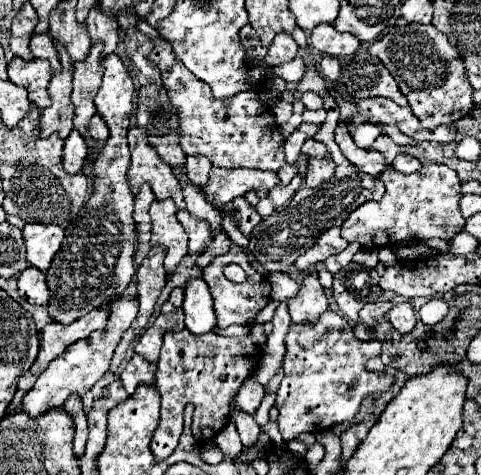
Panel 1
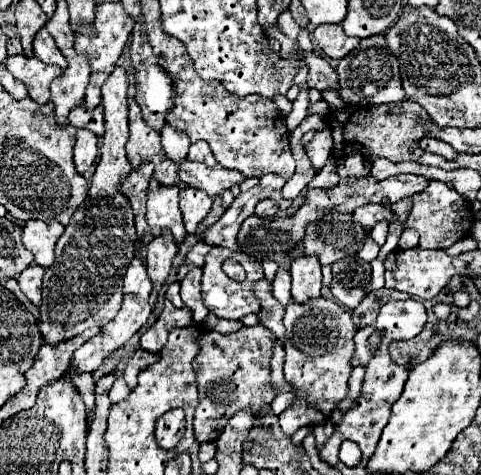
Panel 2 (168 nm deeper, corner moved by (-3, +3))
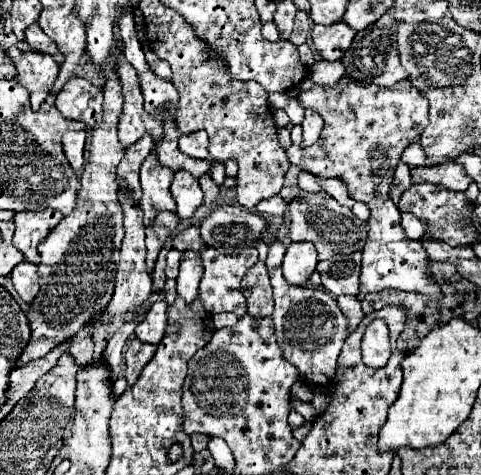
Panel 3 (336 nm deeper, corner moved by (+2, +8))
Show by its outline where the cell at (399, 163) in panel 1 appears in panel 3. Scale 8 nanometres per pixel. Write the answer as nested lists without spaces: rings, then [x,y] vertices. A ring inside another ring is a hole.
[[[343,76],[335,86],[315,84],[311,90],[299,96],[299,102],[301,106],[319,112],[325,126],[313,146],[287,148],[289,162],[313,176],[343,180],[349,196],[357,202],[365,202],[371,212],[367,220],[369,236],[363,246],[363,268],[357,298],[363,300],[367,294],[381,292],[385,288],[439,298],[439,286],[427,276],[429,258],[419,242],[405,236],[401,218],[397,216],[401,212],[389,198],[393,174],[403,150],[409,146],[411,138],[417,138],[427,126],[427,96],[423,96],[423,92],[419,92],[419,88],[415,88],[409,80],[385,88],[375,84],[359,84],[351,76]]]

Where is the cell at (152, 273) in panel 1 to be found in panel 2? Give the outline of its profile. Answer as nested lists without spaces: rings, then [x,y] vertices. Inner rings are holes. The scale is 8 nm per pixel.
[[[164,231],[160,237],[156,237],[146,247],[146,269],[148,269],[148,277],[152,281],[152,295],[150,295],[152,309],[156,307],[158,291],[162,289],[162,285],[170,273],[172,259],[176,253],[178,253],[178,247],[172,241],[172,233],[168,233],[168,231]]]

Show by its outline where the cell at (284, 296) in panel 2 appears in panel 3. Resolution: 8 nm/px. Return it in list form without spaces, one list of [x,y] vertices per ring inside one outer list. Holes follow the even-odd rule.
[[[277,238],[277,240],[273,240],[273,242],[269,244],[269,254],[267,254],[267,260],[265,260],[267,268],[279,266],[279,264],[283,262],[283,256],[285,256],[285,246],[283,246],[283,242]]]

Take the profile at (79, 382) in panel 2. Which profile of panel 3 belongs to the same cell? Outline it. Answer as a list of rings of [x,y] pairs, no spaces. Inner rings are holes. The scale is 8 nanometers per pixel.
[[[87,322],[75,336],[73,336],[73,342],[69,346],[69,352],[71,356],[75,356],[77,364],[83,366],[83,364],[89,364],[93,360],[93,340],[91,340],[91,332],[93,330],[93,324]]]

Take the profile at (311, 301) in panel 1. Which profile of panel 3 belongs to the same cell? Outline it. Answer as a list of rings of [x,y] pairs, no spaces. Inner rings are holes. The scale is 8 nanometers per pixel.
[[[291,242],[283,258],[283,276],[289,284],[303,286],[317,266],[317,252],[311,242]]]

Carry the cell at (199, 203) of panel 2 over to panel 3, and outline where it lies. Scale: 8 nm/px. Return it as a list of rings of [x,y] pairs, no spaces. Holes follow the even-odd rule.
[[[185,170],[175,172],[175,178],[171,182],[171,194],[177,204],[177,214],[181,218],[191,218],[193,212],[203,202],[203,192],[199,182]]]

